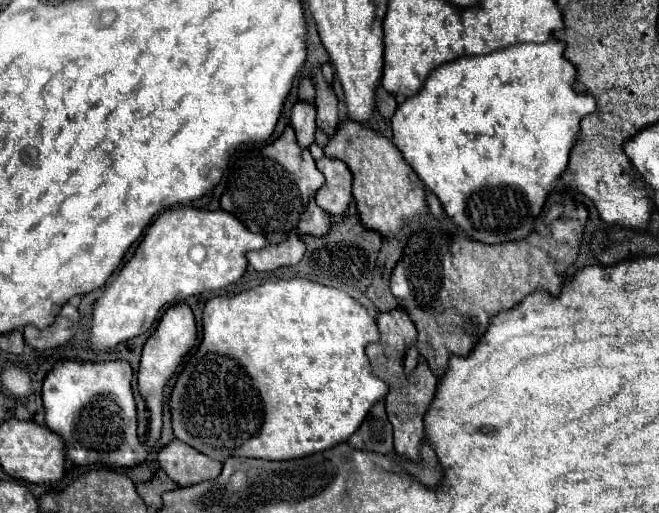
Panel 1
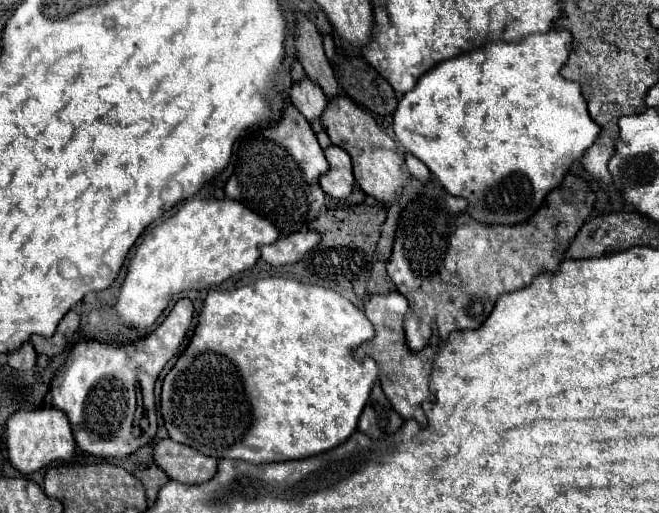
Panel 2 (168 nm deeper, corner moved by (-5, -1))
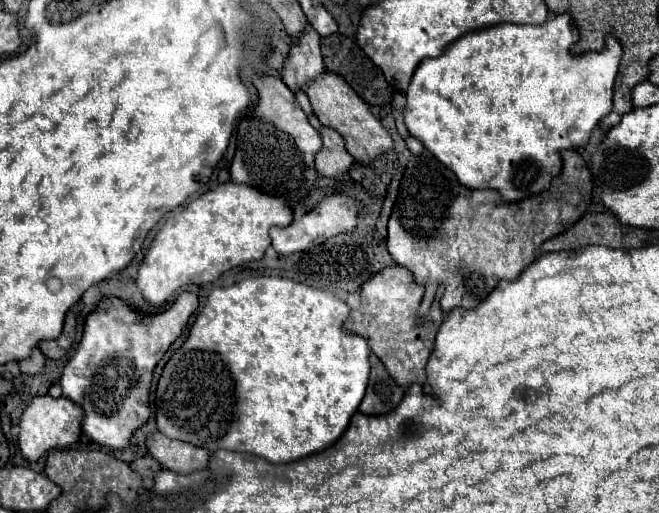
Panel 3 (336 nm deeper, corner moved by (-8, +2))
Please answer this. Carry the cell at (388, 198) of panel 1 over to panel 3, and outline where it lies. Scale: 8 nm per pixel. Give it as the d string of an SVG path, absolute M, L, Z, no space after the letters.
M324 72L316 80L304 86L304 92L312 104L312 112L316 118L324 124L340 132L344 138L346 150L358 160L368 164L370 160L376 160L380 154L388 154L394 148L394 142L388 134L388 130L372 116L364 100L346 84L346 80L334 72Z

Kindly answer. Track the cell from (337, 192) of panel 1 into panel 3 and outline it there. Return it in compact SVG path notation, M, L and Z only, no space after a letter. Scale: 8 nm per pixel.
M322 126L318 134L322 138L322 150L316 152L316 160L314 160L316 170L322 176L330 176L330 178L348 172L350 166L354 164L354 158L346 152L342 136L336 130L326 126Z

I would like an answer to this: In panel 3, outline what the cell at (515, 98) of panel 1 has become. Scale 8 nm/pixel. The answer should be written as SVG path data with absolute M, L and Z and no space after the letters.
M556 14L556 16L548 18L548 22L538 24L538 26L522 26L522 24L506 22L506 24L496 24L496 26L482 28L482 30L460 36L450 46L446 46L438 58L426 58L424 62L418 64L418 68L412 76L410 88L406 90L408 104L404 108L404 124L406 124L408 132L412 136L420 138L422 144L436 158L440 158L444 166L448 166L458 176L458 182L468 188L484 188L484 186L496 188L504 196L504 202L518 202L522 198L528 198L528 196L534 196L534 194L546 190L550 186L552 178L558 176L562 170L560 150L574 150L574 148L584 146L590 138L592 128L612 110L612 86L614 86L614 78L616 78L618 64L622 58L622 46L616 36L608 36L602 52L586 52L586 54L572 56L570 46L576 42L576 38L578 38L578 32L568 14Z

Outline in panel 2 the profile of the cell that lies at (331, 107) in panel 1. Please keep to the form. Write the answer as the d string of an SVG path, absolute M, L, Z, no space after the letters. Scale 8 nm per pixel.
M299 15L299 29L297 29L297 55L299 61L307 73L307 77L317 83L325 97L331 101L339 95L339 83L333 75L333 69L323 53L323 45L321 45L321 35L317 33L315 25Z

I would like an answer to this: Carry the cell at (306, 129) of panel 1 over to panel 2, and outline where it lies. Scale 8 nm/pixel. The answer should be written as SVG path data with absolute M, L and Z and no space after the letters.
M309 79L301 81L301 83L295 83L291 87L291 103L303 113L303 117L311 123L315 119L321 119L325 107L327 107L327 101L325 101L325 95L323 91Z

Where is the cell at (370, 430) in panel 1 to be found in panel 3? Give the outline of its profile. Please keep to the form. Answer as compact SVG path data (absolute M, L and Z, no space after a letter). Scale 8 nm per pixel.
M370 354L370 366L372 368L370 368L366 396L364 396L362 404L358 406L358 410L364 414L386 414L400 404L400 400L404 396L404 388L400 388L390 378L390 374L386 372L384 364L380 362L380 358L376 354Z

